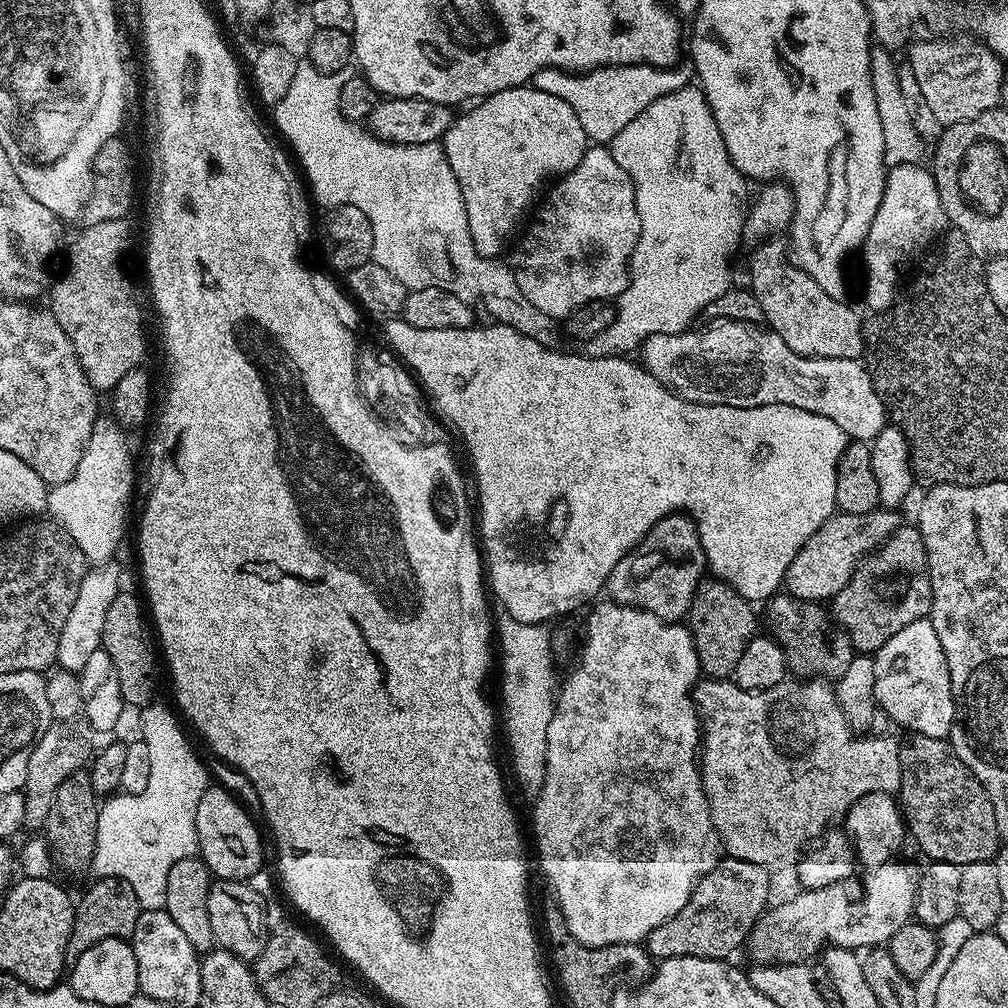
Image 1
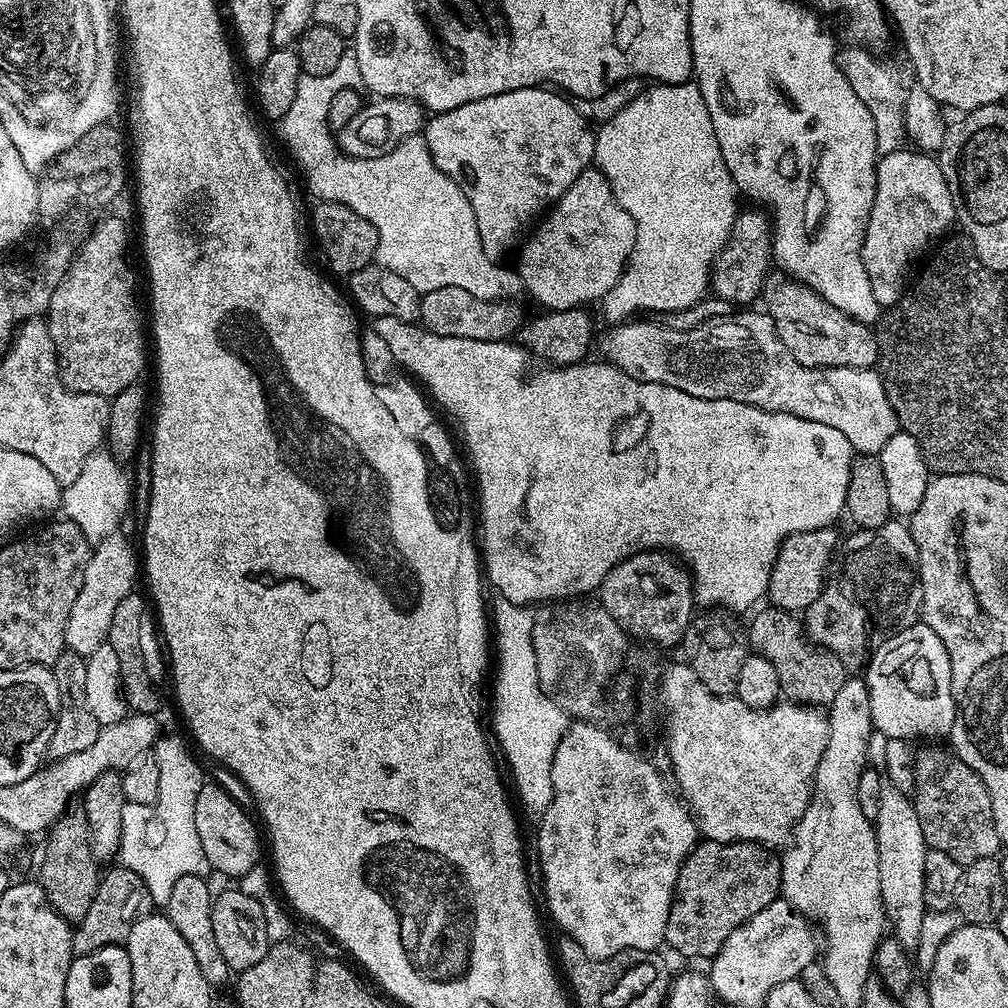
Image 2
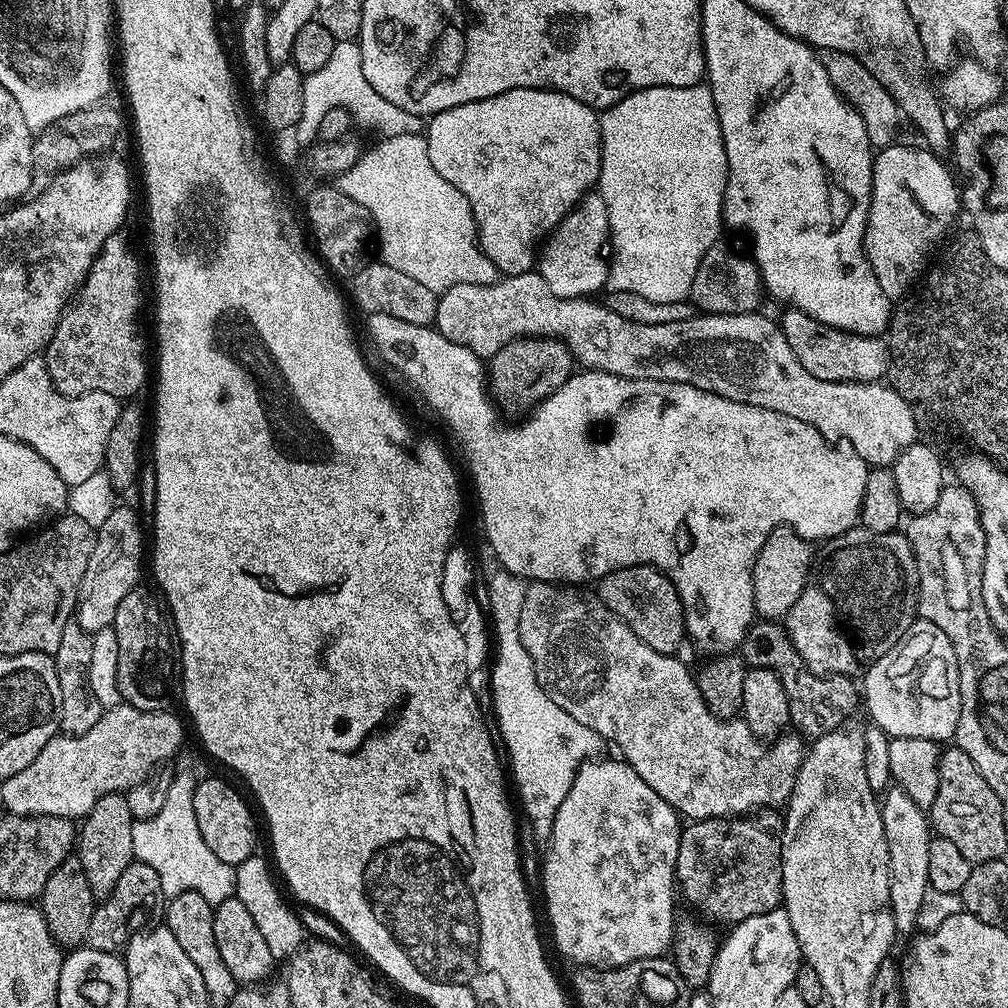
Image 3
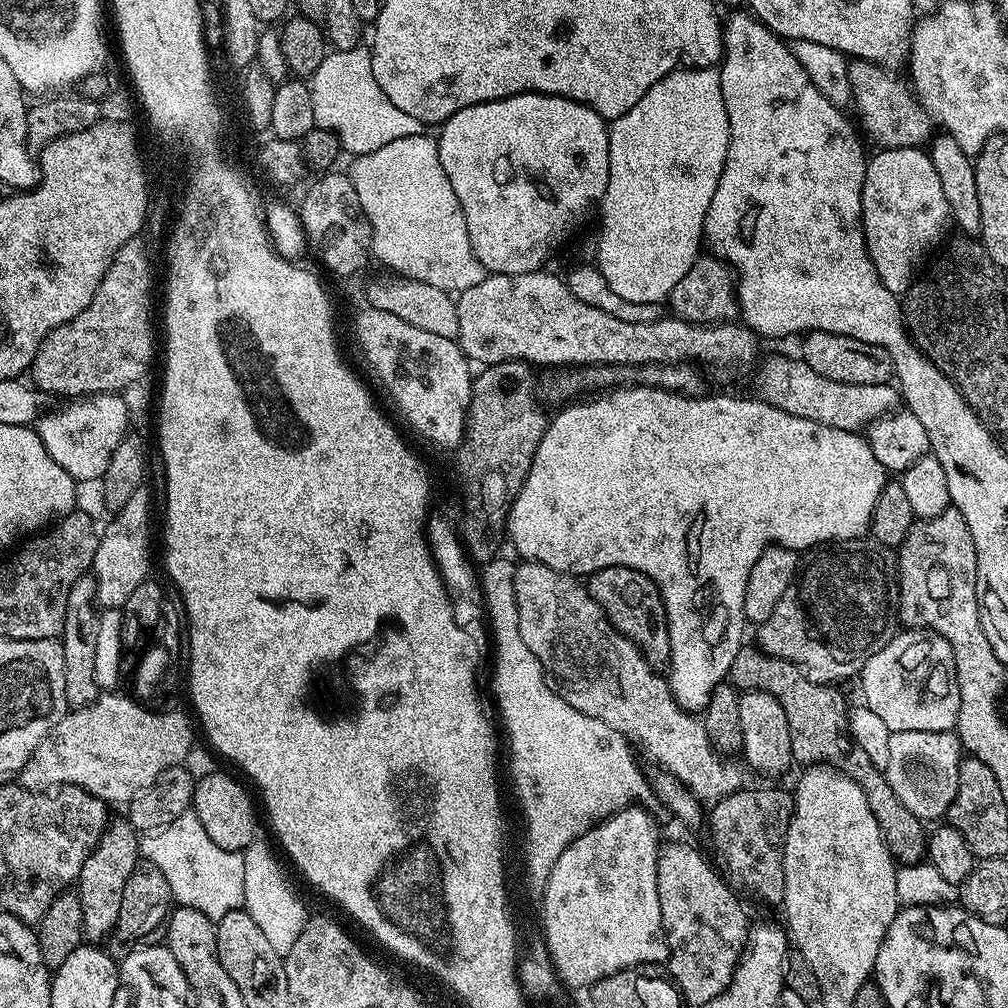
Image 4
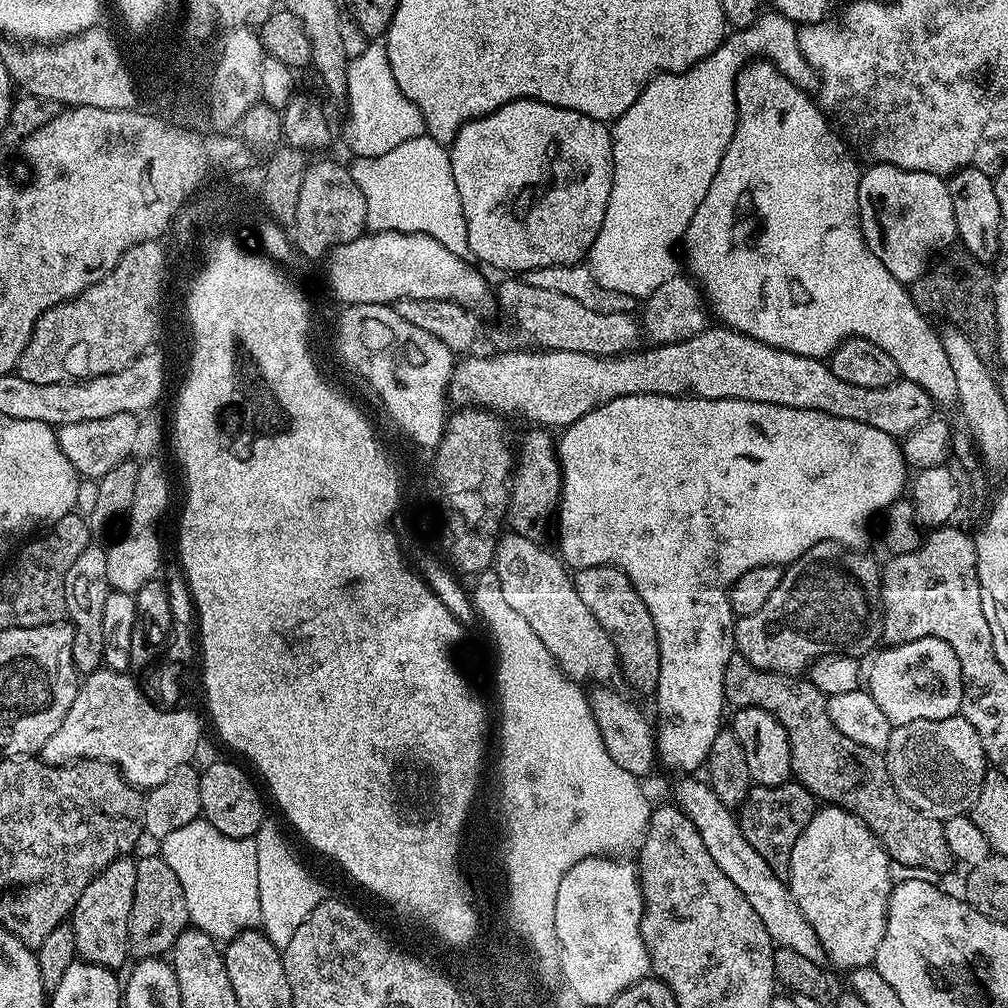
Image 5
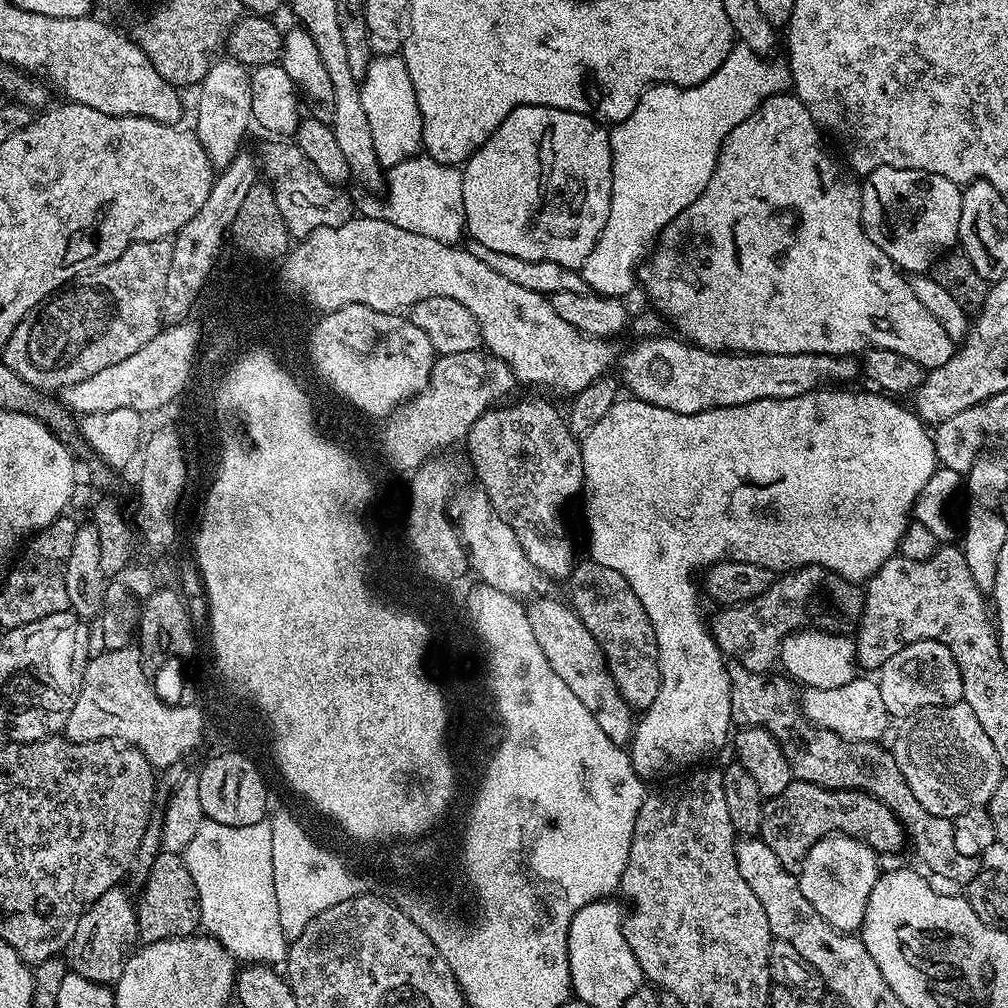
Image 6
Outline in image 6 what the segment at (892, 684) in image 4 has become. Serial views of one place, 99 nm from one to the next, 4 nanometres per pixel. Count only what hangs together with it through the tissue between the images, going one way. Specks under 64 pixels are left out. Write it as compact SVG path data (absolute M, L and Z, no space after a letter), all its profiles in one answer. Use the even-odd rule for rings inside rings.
M919 640L908 648L898 650L890 662L878 669L882 702L886 702L889 717L901 718L924 706L942 706L963 701L962 674L954 654L939 640Z

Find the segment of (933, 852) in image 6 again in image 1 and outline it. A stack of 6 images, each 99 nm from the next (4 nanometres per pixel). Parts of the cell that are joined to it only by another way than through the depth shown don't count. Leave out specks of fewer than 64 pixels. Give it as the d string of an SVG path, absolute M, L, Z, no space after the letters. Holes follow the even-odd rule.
M781 590L766 602L762 620L768 623L767 635L784 649L789 673L796 678L827 678L835 682L850 666L854 649L843 628L834 623L833 617L824 612L814 600L794 598L787 590Z

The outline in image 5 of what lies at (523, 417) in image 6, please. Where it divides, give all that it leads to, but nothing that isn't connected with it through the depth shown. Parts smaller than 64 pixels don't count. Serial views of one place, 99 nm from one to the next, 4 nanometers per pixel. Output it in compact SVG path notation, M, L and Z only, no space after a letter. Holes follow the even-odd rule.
M538 426L527 430L516 448L516 459L509 485L506 522L515 535L538 542L544 538L542 536L550 516L553 517L557 511L563 476L553 435L547 429Z

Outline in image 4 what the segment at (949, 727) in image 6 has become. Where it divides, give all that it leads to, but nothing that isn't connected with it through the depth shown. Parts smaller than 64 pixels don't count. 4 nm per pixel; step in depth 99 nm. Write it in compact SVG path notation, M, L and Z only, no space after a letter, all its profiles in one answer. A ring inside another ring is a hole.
M908 730L892 732L889 761L884 769L899 801L921 822L943 819L957 796L958 770L964 759L963 744L955 731Z

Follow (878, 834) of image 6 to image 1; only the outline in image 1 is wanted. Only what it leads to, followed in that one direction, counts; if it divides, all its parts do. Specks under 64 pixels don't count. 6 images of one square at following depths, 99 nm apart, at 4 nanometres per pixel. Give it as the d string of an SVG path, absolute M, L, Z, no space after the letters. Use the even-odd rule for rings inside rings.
M721 858L702 879L694 885L690 898L674 918L662 922L646 941L649 956L653 961L661 962L670 958L681 958L683 955L690 955L702 959L729 959L731 952L736 952L740 947L745 947L746 941L751 937L753 928L756 927L761 916L764 915L768 904L768 891L772 888L772 880L769 869L758 866L754 862L745 860L733 860Z

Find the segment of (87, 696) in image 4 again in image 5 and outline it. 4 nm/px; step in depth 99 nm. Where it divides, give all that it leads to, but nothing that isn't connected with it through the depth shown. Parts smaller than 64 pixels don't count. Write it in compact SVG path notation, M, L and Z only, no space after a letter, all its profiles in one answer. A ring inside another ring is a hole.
M99 543L89 544L78 558L74 558L74 566L66 573L66 620L74 630L74 666L77 673L87 674L96 671L104 664L104 619L102 613L106 607L109 594L108 579L106 578L107 551L98 546Z

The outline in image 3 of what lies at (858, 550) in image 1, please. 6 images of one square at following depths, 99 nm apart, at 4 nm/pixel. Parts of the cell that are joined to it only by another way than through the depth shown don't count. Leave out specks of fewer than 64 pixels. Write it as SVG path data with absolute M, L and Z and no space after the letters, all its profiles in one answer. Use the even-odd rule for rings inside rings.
M781 526L770 530L766 542L762 542L762 550L758 550L758 558L754 562L752 581L754 582L754 606L756 615L764 622L780 622L788 615L790 606L798 602L798 594L808 581L808 574L814 563L814 548L794 529Z

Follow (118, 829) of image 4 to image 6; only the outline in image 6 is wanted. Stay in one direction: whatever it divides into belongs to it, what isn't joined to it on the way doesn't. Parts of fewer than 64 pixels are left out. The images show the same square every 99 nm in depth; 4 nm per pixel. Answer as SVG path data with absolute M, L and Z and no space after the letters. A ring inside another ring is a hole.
M117 886L106 890L102 898L85 908L82 918L78 918L78 930L74 930L72 943L66 949L69 969L82 978L90 978L90 982L114 986L138 947L136 904L122 889Z

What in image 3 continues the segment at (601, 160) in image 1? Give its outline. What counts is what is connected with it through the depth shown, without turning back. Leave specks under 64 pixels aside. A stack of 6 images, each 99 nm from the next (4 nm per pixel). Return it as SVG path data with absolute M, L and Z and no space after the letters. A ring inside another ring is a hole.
M599 194L584 196L580 203L552 229L538 252L538 271L550 286L552 294L558 298L591 297L610 280L610 264L606 259L606 249L610 244L606 202Z

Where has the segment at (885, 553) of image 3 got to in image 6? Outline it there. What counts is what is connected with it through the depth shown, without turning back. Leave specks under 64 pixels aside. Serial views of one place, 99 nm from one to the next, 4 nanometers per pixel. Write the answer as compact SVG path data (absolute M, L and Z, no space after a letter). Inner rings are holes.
M811 564L805 568L794 568L790 572L783 573L779 578L773 579L770 590L766 590L766 594L741 604L729 604L721 607L719 611L720 613L713 620L711 617L710 627L721 653L729 661L746 666L746 670L767 673L771 669L768 667L772 663L774 665L777 663L780 644L793 632L799 632L805 628L818 628L821 632L855 633L860 623L860 615L864 613L864 593L853 581L826 570L820 564Z

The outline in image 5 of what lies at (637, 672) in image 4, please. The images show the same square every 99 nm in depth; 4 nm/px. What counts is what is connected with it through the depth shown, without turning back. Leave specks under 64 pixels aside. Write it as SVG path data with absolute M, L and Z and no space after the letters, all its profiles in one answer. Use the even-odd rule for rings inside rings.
M520 535L499 537L494 570L502 586L502 595L515 612L526 618L530 630L542 640L542 646L546 646L569 680L611 681L608 679L618 672L614 642L610 642L598 618L586 610L586 602L582 602L578 595L573 573L555 551L547 552L543 546L543 543Z

